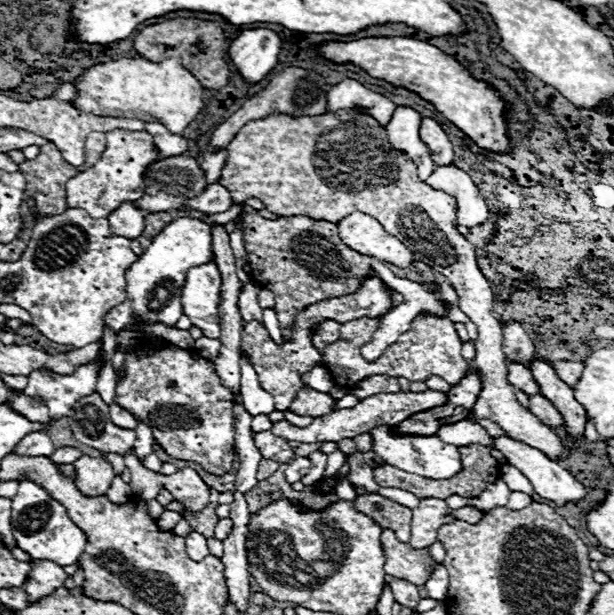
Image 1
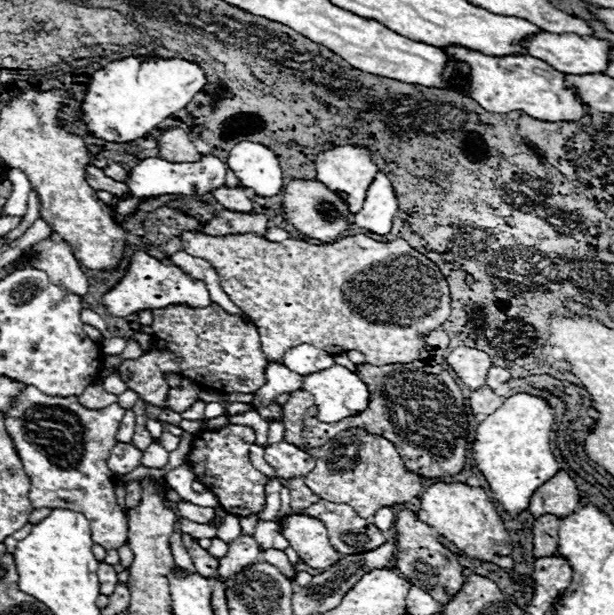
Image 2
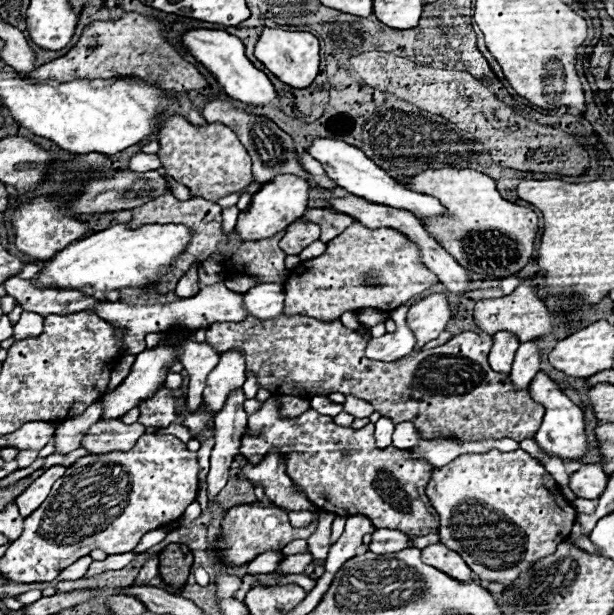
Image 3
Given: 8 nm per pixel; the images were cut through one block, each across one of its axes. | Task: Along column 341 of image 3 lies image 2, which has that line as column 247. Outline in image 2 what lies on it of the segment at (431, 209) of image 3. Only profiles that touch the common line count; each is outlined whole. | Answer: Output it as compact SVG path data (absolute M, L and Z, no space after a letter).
M238 142L228 156L228 168L240 178L244 188L252 188L258 196L276 196L284 186L278 156L256 142Z

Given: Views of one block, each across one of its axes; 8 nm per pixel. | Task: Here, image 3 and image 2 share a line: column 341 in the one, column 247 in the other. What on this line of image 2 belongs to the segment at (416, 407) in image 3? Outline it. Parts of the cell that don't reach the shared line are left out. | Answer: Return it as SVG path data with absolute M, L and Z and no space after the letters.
M210 304L206 308L186 308L186 306L170 306L152 310L154 322L154 344L148 354L136 360L124 360L118 366L118 374L126 382L130 390L134 390L144 402L168 408L168 382L164 374L178 374L182 378L190 378L206 390L214 390L218 394L226 392L256 392L264 382L266 356L260 348L258 328L240 316L228 314L222 306Z

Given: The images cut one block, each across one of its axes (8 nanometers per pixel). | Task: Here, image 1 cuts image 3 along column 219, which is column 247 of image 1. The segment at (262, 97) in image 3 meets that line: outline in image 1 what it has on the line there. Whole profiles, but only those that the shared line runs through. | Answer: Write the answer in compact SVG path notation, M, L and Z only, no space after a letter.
M254 28L244 30L230 44L230 60L238 68L244 82L252 84L262 80L278 62L282 40L274 30Z

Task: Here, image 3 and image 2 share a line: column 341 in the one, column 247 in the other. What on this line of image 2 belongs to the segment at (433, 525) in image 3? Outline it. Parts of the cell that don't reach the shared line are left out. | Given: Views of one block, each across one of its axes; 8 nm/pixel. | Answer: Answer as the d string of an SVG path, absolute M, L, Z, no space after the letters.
M228 424L218 432L200 432L188 452L188 466L194 468L196 478L218 498L220 506L228 514L250 516L264 508L266 478L250 464L250 446L256 440L256 432L250 426Z

